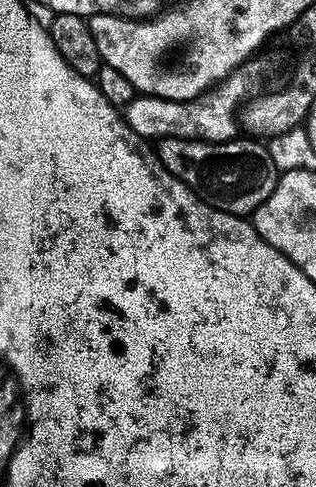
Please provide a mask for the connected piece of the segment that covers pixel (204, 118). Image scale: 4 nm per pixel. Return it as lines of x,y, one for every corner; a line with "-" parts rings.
232,71
214,89
187,102
164,100
151,94
138,94
124,107
124,117
132,132
136,132
144,140
184,138
188,142
228,142
240,134
240,122
236,115
241,98
242,74

